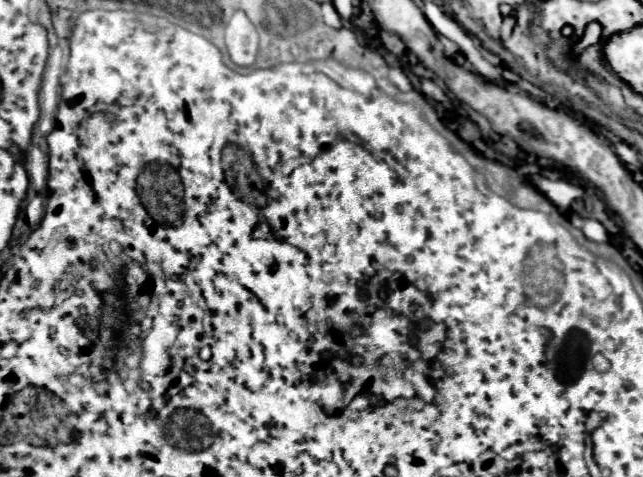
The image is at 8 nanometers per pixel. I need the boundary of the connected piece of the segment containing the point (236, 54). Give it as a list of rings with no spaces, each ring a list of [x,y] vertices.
[[[235,12],[225,28],[225,44],[229,50],[229,58],[237,66],[253,66],[257,58],[257,44],[259,36],[255,26],[243,12]]]

